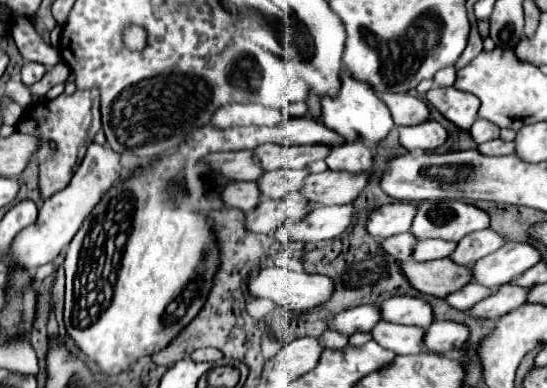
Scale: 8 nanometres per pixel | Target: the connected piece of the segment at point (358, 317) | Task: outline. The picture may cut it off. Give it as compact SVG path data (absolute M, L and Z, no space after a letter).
M363 305L363 307L353 307L331 315L331 319L327 319L327 327L349 337L357 331L361 333L371 331L371 327L379 323L379 319L381 319L381 313L377 305Z

